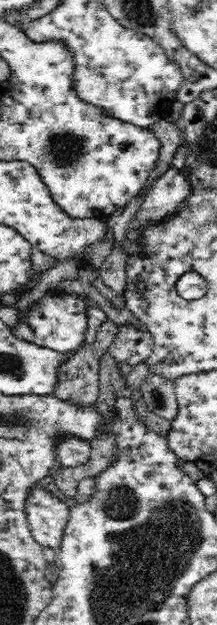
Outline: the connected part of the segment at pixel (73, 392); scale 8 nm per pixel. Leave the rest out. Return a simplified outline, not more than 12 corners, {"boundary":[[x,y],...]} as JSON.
{"boundary":[[104,323],[96,340],[62,367],[54,396],[94,407],[101,392],[101,359],[118,326]]}

